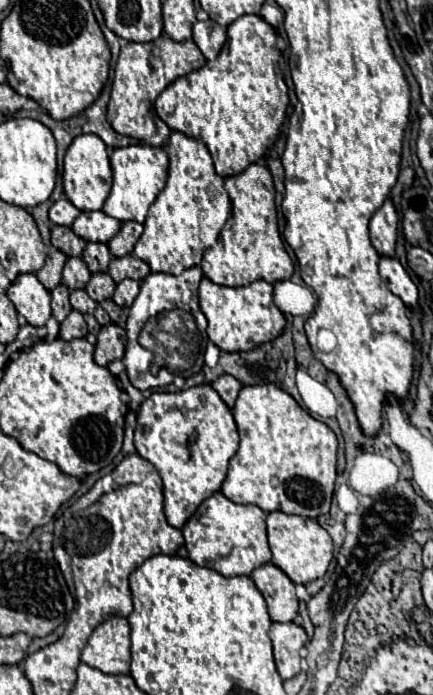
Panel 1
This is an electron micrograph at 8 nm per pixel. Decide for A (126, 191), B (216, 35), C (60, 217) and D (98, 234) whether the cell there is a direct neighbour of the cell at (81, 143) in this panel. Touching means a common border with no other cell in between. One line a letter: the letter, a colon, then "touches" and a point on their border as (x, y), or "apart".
A: touches (112, 179)
B: apart
C: touches (72, 203)
D: touches (91, 211)

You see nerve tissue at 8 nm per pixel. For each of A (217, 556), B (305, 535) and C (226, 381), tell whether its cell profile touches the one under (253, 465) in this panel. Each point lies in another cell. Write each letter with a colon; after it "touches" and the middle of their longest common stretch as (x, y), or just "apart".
A: touches (242, 503)
B: touches (293, 514)
C: touches (237, 397)

